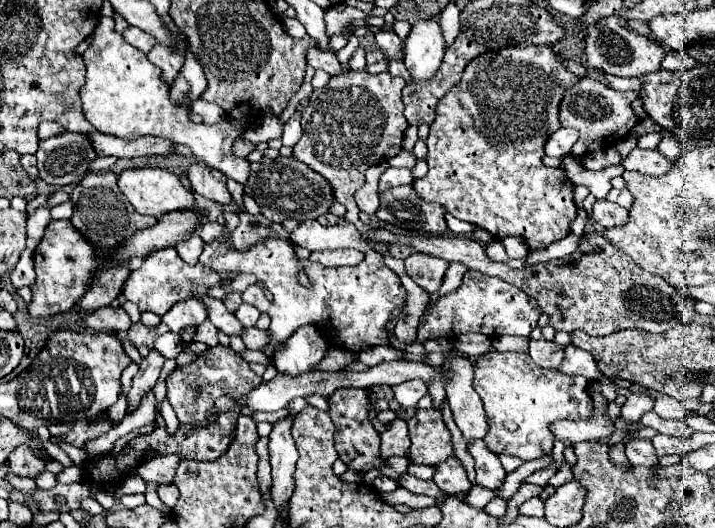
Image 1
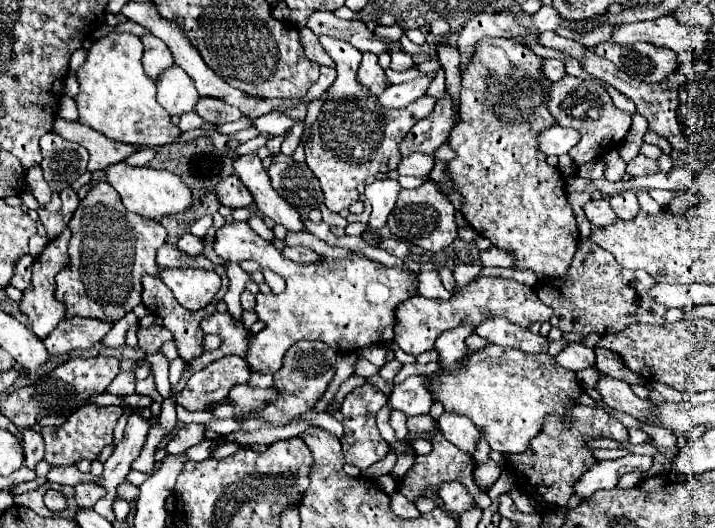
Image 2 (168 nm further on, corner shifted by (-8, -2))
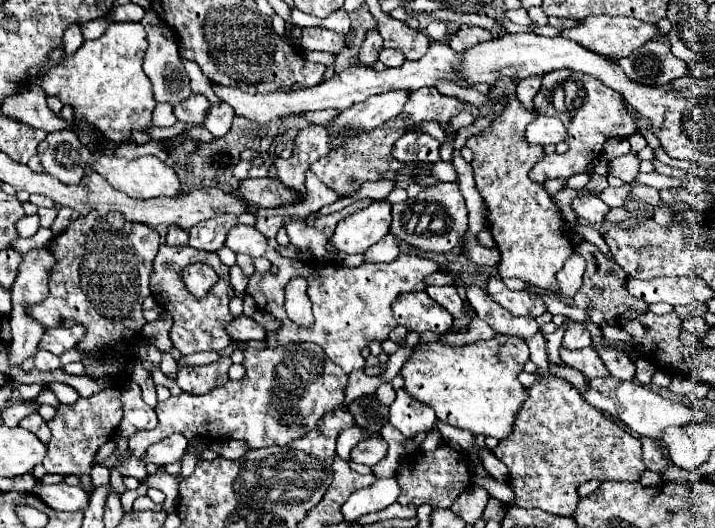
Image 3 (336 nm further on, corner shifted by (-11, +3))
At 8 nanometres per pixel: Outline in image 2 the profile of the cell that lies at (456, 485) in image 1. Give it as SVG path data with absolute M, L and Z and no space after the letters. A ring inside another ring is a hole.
M458 482L442 484L438 496L444 500L448 512L466 512L466 488Z

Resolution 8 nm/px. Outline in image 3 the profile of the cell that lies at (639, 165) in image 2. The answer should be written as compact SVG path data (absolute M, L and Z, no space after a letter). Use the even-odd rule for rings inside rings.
M629 153L629 155L623 155L623 157L617 157L611 161L611 175L619 177L623 183L629 183L635 179L635 175L639 173L639 157L635 153Z

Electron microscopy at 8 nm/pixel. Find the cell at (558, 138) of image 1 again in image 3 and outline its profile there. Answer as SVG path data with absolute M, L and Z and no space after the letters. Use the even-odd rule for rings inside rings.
M539 115L529 127L527 127L527 141L539 143L539 145L557 145L567 139L567 129L557 117Z

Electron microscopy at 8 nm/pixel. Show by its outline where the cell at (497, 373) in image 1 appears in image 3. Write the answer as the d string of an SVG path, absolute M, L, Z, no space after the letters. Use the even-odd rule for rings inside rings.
M495 335L489 341L451 347L443 343L421 345L403 365L407 393L431 405L435 415L445 423L487 437L505 439L511 435L515 415L521 411L527 389L519 381L519 373L529 361L529 347L523 339Z

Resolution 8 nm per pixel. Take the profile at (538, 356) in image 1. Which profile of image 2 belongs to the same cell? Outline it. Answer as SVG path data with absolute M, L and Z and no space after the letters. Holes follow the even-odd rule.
M488 316L488 320L482 320L482 324L476 326L476 334L492 344L518 348L522 352L540 354L548 350L548 338L532 334L530 328L520 328L518 324L512 324L510 320L498 316Z

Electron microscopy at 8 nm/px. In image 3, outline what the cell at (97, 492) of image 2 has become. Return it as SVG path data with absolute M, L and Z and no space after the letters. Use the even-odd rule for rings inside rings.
M105 389L93 397L79 399L73 405L59 405L57 415L47 423L51 429L51 441L47 445L47 455L43 467L47 473L77 475L81 479L81 489L91 493L95 485L91 481L91 461L95 451L107 443L119 429L123 411L121 411L121 393L119 389Z

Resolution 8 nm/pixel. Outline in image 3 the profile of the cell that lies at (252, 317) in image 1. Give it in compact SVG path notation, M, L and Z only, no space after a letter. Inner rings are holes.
M235 265L235 267L231 267L231 271L229 271L229 275L231 275L231 285L233 285L233 289L235 291L241 291L241 293L245 293L245 289L247 289L247 275Z

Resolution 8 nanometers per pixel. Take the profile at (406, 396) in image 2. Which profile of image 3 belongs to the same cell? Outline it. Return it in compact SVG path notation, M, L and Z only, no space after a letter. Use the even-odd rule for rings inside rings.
M405 389L397 391L397 399L389 409L389 421L407 437L413 437L417 431L429 431L435 423L435 411L413 399Z

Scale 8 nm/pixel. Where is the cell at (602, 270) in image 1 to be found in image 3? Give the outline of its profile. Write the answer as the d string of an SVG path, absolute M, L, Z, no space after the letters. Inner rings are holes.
M581 241L579 247L577 247L577 251L585 259L587 269L585 269L585 275L583 275L582 286L573 299L575 306L583 309L583 311L587 311L591 323L595 323L599 327L603 327L603 325L623 327L627 321L633 321L639 315L647 313L649 305L643 299L637 299L635 295L631 295L627 291L629 273L621 265L617 265L613 259L605 257L599 251L599 247L595 247L589 241Z

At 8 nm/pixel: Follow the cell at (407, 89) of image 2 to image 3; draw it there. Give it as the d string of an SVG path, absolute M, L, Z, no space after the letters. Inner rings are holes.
M387 91L381 95L373 95L371 99L357 103L343 111L329 127L329 139L331 139L331 149L341 145L341 133L345 129L355 129L355 131L371 131L385 121L397 117L403 111L403 105L407 103L411 91Z

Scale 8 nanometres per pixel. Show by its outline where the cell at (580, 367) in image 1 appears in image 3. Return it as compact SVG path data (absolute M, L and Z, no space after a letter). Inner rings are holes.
M569 323L567 331L565 331L565 337L563 337L563 347L569 349L569 351L591 347L589 331L583 325L579 325L579 323Z

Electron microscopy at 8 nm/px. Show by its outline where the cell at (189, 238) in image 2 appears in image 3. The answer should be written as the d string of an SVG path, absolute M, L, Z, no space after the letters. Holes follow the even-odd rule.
M169 227L167 243L169 245L187 245L189 243L189 233L183 231L181 227Z

